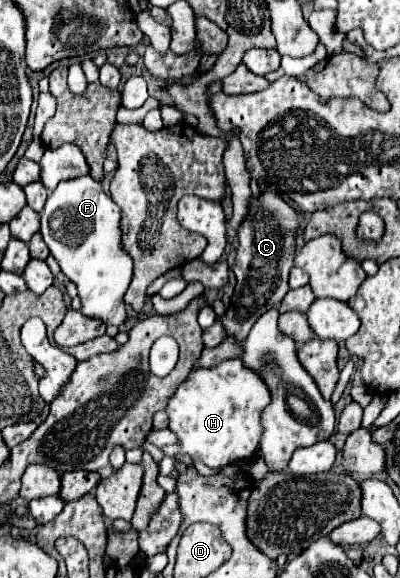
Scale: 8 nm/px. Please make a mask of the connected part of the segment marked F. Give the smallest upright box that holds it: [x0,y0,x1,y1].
[40,176,134,326]

